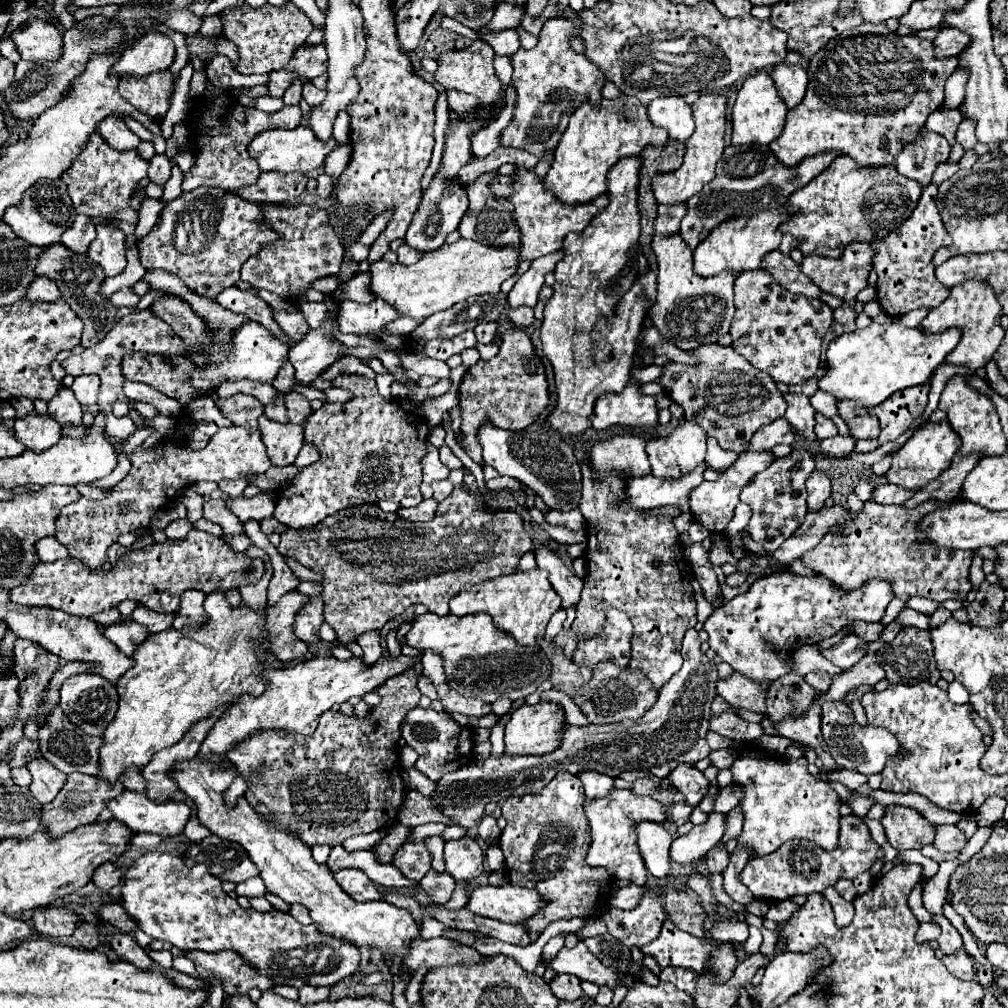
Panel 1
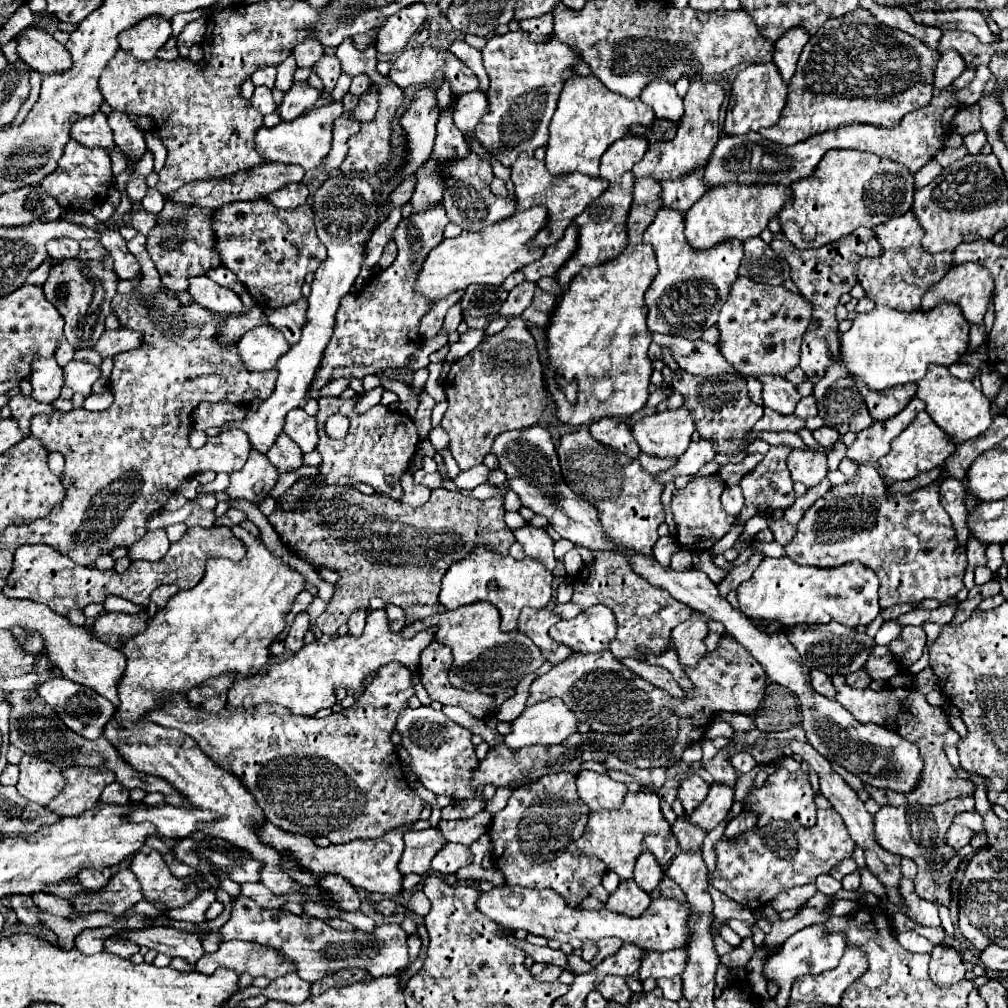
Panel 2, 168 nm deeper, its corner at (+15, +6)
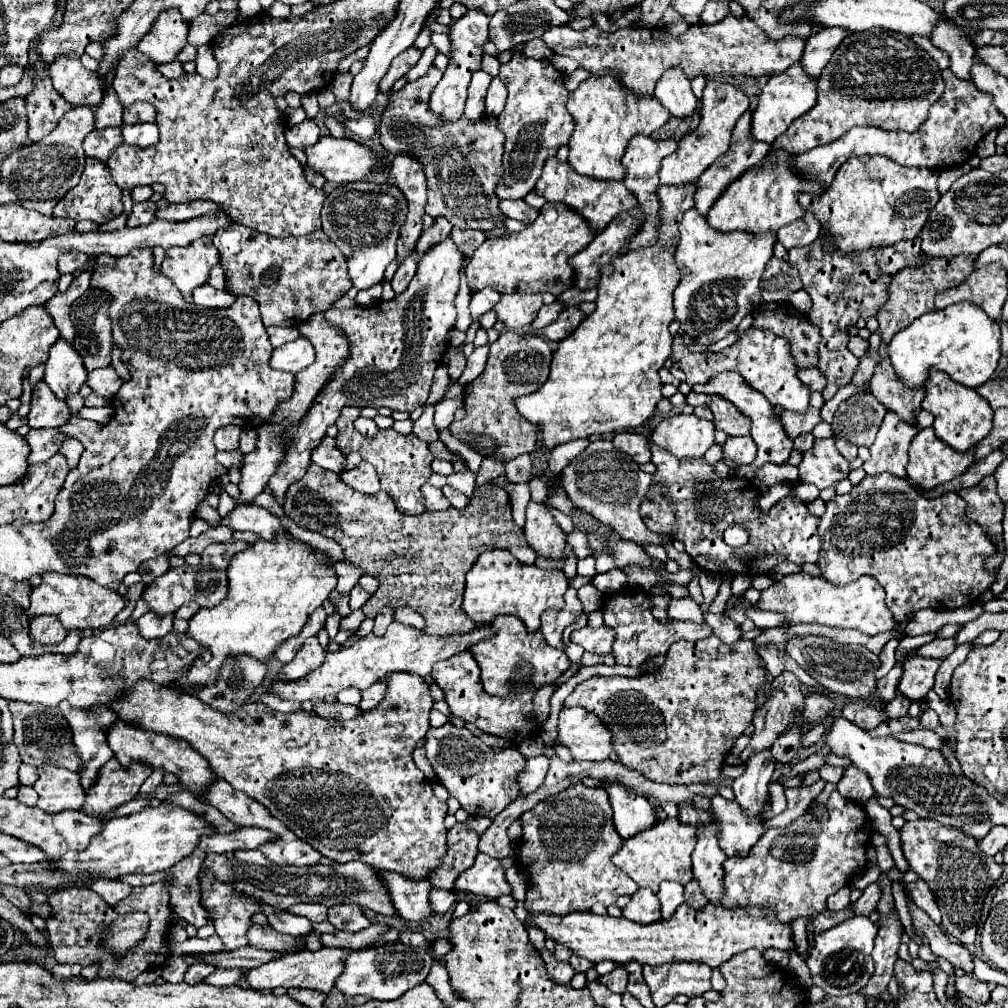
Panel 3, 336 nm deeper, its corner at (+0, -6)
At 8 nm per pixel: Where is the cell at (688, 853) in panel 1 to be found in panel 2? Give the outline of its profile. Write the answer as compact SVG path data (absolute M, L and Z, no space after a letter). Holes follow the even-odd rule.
M714 783L706 795L706 799L688 815L688 821L700 829L704 829L706 833L712 831L714 827L718 827L724 817L728 815L728 809L732 807L734 799L734 789L728 785L720 785Z

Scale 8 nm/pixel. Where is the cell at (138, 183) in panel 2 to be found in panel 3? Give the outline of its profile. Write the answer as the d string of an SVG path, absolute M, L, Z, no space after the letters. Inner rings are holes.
M143 201L133 205L131 217L127 217L127 227L139 227L139 225L149 225L155 219L155 203L153 201Z

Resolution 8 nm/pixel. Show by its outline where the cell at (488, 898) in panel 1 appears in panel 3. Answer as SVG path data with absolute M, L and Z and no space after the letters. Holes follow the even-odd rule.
M683 903L671 919L663 919L651 925L631 923L625 917L599 917L595 913L571 913L567 917L547 917L539 913L539 917L531 917L531 925L537 925L545 931L547 937L553 937L557 943L571 947L573 953L589 959L603 961L611 959L615 963L627 963L637 959L643 965L663 965L671 961L697 961L707 963L709 967L719 967L729 961L733 955L743 953L747 949L795 949L791 925L781 923L771 909L765 907L735 907L725 909L719 903L707 903L701 909L695 909Z

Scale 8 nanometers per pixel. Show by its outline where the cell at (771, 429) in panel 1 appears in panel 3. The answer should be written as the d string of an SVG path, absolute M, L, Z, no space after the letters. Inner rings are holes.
M809 407L805 413L783 411L781 413L781 421L783 421L783 427L785 427L787 435L791 439L795 439L795 437L799 437L803 433L811 433L813 427L821 421L821 415L819 415L819 409Z

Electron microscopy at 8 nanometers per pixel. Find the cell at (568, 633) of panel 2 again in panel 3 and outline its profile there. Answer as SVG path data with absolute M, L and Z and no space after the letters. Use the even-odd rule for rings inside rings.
M583 627L583 629L571 633L571 641L581 645L589 653L607 655L607 653L611 653L611 645L615 641L615 631L611 627L599 627L599 629Z

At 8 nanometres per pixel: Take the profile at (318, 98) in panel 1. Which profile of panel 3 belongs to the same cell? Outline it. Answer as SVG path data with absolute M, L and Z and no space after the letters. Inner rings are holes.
M303 121L299 125L291 125L287 127L287 133L285 133L285 139L287 139L287 145L289 147L295 147L295 149L305 149L309 145L315 145L319 141L319 127L315 125L315 121Z

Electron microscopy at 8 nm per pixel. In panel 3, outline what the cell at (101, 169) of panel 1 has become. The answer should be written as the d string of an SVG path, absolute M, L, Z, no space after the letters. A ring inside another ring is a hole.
M87 159L87 165L85 165L85 171L83 171L83 177L81 177L79 185L75 189L71 189L71 193L67 193L67 197L63 197L53 209L53 217L73 219L73 221L89 219L97 225L113 219L121 213L123 213L121 189L115 185L115 181L111 181L107 165L101 163L101 161L91 161L91 159Z

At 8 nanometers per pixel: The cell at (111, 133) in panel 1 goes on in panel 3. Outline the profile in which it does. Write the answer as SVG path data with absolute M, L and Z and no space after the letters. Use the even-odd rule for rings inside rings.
M107 127L107 129L95 129L87 141L83 141L83 149L87 157L99 159L101 163L107 163L107 157L115 151L115 147L123 143L121 129L119 127Z

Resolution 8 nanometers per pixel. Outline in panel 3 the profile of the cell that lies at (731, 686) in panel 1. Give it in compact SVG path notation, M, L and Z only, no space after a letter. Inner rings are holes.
M709 635L705 639L699 639L699 641L677 641L671 645L671 649L667 651L665 655L665 663L655 667L655 669L649 669L637 677L621 677L621 675L613 675L613 677L591 677L583 683L579 683L575 687L575 691L565 699L565 707L575 707L575 705L581 705L585 709L591 709L595 711L595 715L611 729L611 733L615 733L615 753L619 755L621 763L629 769L637 769L639 773L643 773L645 777L649 777L651 781L655 783L669 783L669 785L691 785L691 783L711 783L719 777L721 773L721 767L725 763L725 757L729 755L735 739L745 731L745 727L753 721L753 713L757 709L757 693L759 689L765 685L765 679L767 679L767 673L763 671L761 667L761 659L755 651L755 645L753 641L749 639L739 639L735 641L733 645L727 645L727 643L721 643L721 639L717 635Z

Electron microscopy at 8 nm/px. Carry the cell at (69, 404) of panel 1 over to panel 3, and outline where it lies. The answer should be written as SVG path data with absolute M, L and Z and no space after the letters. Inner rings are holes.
M59 337L51 347L43 381L59 399L79 393L79 387L87 381L87 369L83 365L83 359L69 341Z

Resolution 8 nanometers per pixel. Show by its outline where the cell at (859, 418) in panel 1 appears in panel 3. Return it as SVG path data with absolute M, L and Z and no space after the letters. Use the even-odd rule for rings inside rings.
M857 395L839 405L831 423L837 439L851 441L853 445L871 447L877 429L885 417L885 407L873 395Z

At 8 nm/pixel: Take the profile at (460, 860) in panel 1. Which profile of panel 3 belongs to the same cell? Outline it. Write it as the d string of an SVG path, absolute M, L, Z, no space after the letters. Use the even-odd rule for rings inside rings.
M479 853L475 859L475 865L467 869L463 877L459 877L459 881L455 883L455 889L463 889L491 899L497 899L501 895L511 895L511 885L507 883L501 861L491 859L483 853Z

